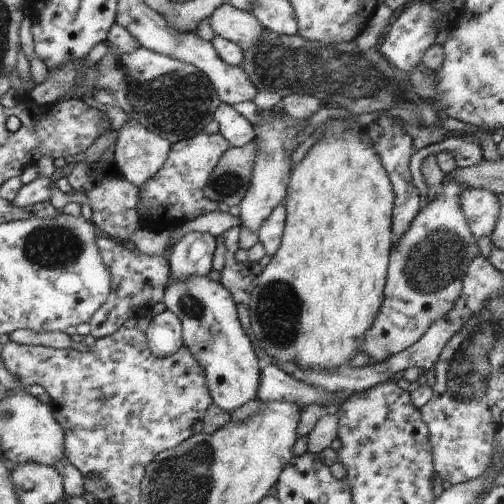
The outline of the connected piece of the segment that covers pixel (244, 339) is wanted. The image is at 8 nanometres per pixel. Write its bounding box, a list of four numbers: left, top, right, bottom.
[165,276,261,412]

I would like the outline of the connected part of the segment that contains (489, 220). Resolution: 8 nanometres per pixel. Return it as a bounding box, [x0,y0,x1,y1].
[460,188,499,238]

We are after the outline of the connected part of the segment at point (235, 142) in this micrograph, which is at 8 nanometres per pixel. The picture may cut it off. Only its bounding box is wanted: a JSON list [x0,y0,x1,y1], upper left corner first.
[215,102,255,147]

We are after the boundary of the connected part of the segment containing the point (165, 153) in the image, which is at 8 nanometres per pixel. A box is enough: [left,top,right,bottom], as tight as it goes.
[116,116,174,190]

